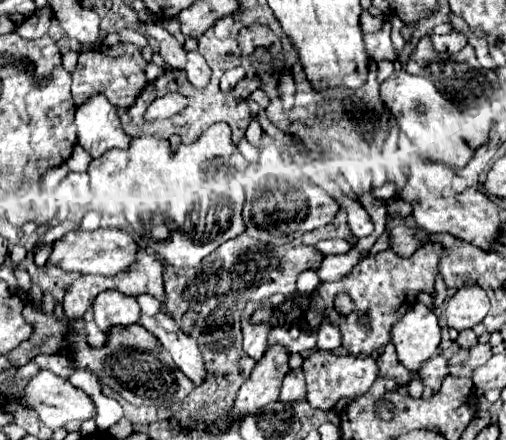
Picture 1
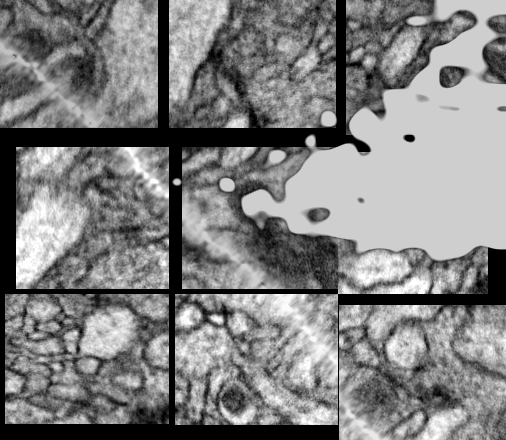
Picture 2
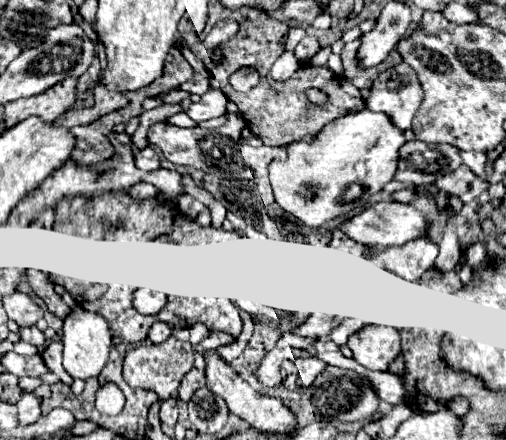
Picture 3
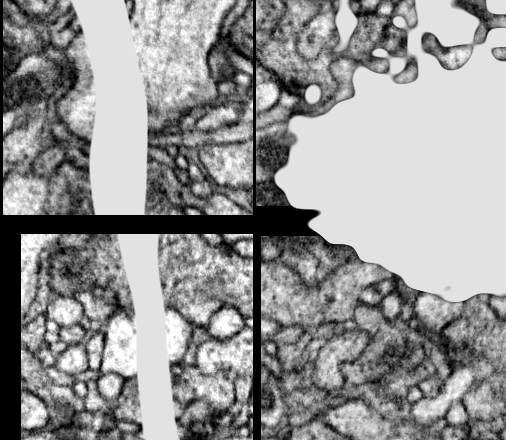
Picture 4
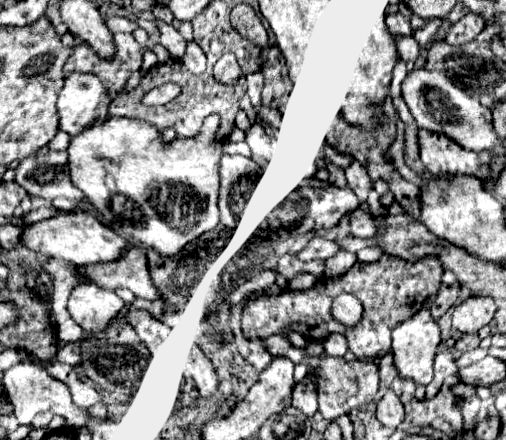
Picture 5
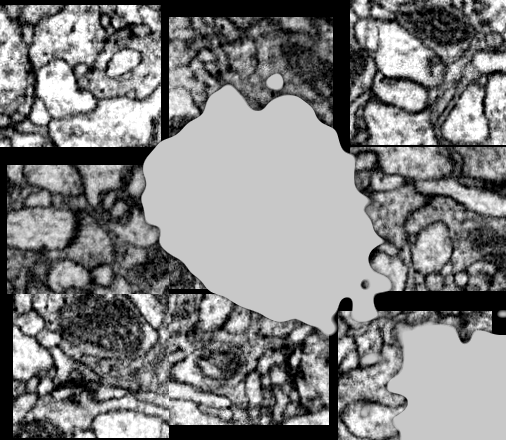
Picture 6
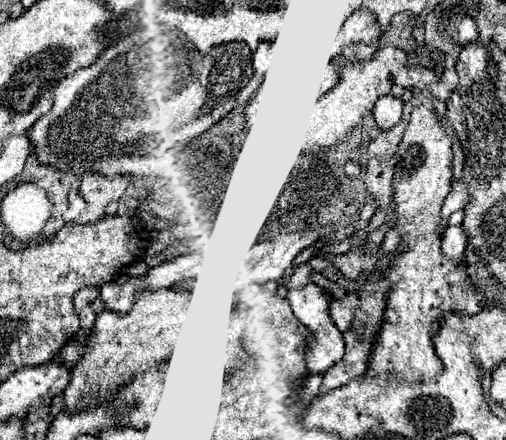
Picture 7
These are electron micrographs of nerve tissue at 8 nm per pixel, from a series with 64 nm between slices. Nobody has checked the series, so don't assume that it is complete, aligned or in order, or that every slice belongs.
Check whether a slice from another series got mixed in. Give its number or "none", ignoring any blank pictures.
7

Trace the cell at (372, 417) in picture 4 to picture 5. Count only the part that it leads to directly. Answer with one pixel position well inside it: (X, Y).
(273, 394)

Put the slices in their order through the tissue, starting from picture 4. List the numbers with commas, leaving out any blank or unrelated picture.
4, 2, 3, 5, 1, 6

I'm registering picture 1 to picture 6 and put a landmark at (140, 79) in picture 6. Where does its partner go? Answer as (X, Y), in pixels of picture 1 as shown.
(182, 122)

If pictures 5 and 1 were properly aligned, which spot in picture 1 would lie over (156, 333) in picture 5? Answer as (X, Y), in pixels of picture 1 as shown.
(180, 344)

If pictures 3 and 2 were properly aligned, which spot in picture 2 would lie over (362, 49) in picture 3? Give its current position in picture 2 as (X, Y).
(392, 49)

